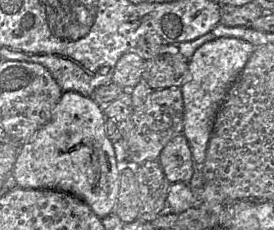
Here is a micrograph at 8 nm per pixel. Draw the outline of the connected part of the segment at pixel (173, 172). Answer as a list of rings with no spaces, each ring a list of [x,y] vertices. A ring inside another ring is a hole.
[[[182,134],[172,138],[163,148],[158,158],[163,172],[171,184],[189,184],[195,170],[189,143]]]

